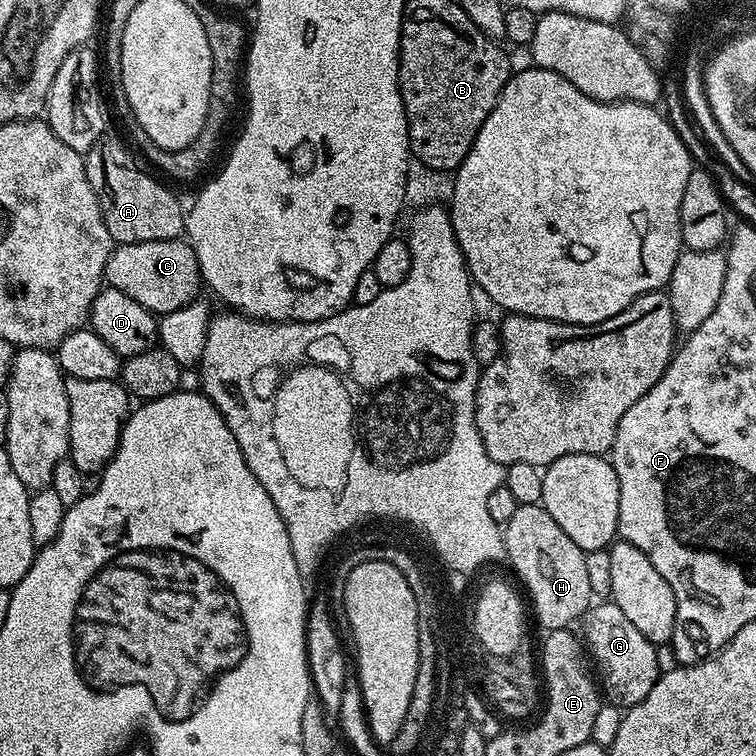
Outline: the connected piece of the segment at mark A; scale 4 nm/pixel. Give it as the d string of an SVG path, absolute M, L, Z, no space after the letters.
M105 134L84 156L86 178L90 178L90 186L100 203L102 218L106 222L106 230L110 230L110 238L116 244L130 242L154 242L155 240L174 240L183 237L186 232L186 212L176 201L176 196L164 184L159 184L151 171L143 172L135 168L136 160L128 153L128 148L116 136Z

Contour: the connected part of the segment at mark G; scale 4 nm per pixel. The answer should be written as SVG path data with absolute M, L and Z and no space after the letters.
M596 602L582 617L582 640L586 651L598 673L603 695L609 705L616 705L627 710L642 702L650 690L654 690L654 682L660 677L662 665L657 645L652 644L637 628L626 619L626 614L618 610L611 602Z

